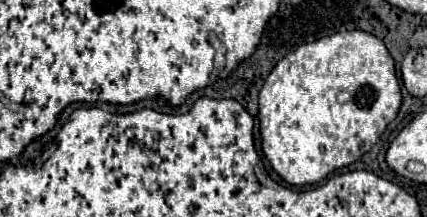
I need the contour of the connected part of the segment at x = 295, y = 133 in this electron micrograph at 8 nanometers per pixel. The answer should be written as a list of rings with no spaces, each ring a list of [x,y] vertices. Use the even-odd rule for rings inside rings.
[[[344,31],[322,37],[288,53],[266,77],[258,97],[262,153],[288,185],[314,185],[336,169],[358,161],[380,139],[402,103],[394,59],[386,45],[366,31]]]

